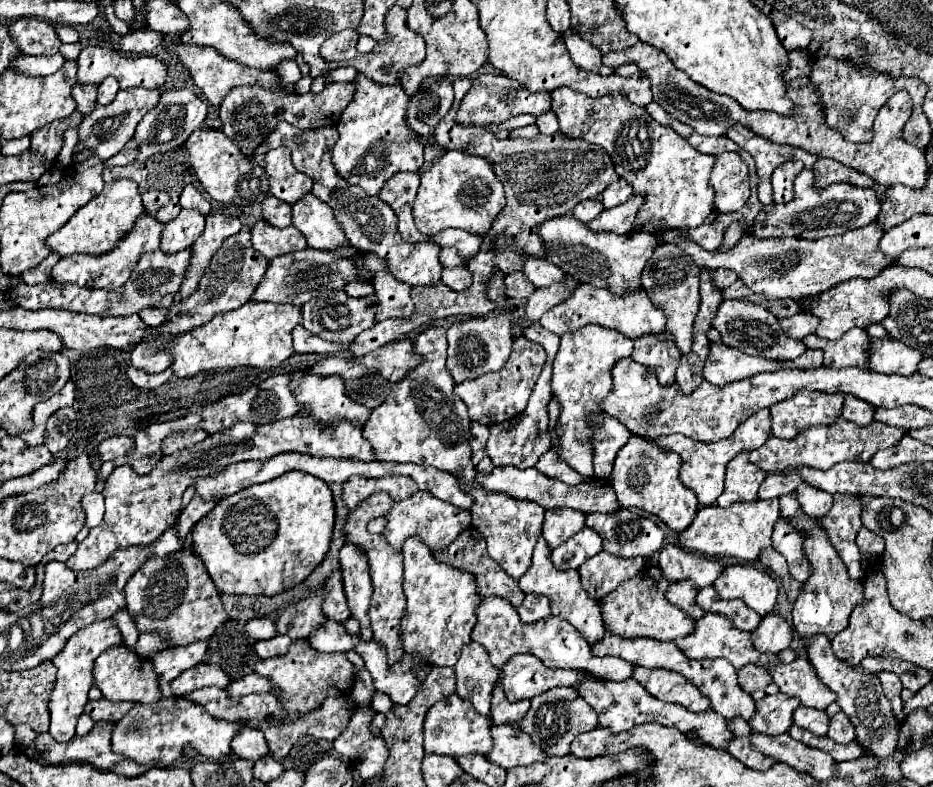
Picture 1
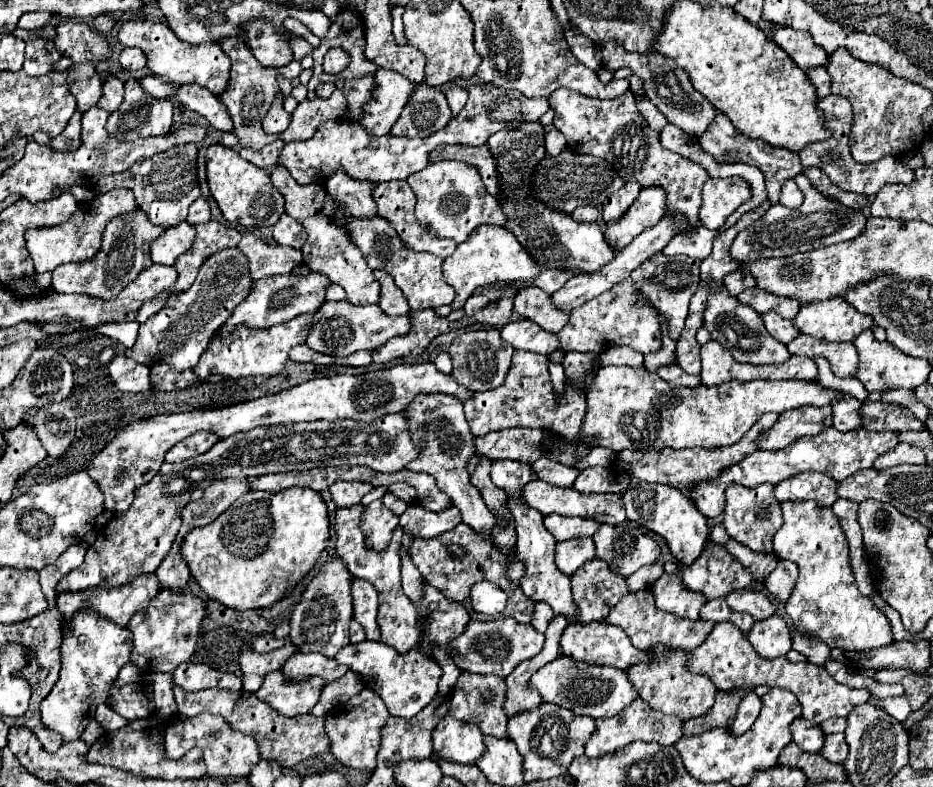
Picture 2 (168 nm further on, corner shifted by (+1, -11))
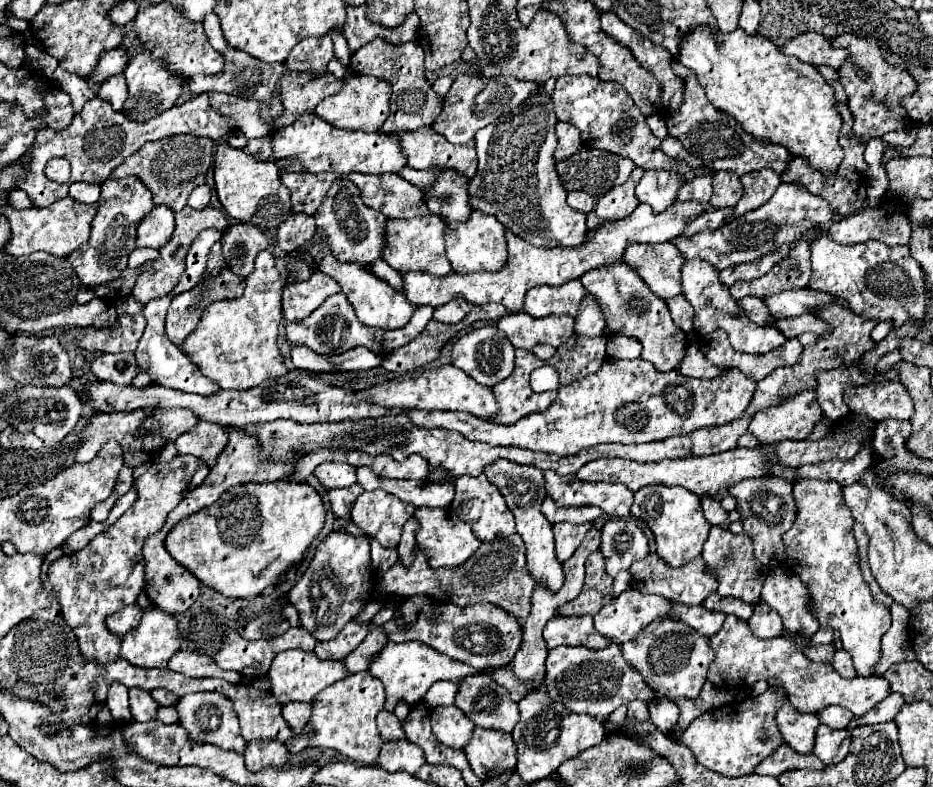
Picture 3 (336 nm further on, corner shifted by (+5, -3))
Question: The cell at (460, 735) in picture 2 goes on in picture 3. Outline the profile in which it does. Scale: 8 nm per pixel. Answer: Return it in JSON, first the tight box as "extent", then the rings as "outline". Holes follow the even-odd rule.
{"extent":[430,707,474,749],"outline":[[[436,707],[430,717],[432,733],[440,743],[452,749],[464,749],[470,743],[474,725],[458,707]]]}

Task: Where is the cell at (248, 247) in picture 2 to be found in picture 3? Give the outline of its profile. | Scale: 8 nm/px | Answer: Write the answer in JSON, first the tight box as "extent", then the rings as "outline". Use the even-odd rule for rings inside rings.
{"extent":[222,223,268,277],"outline":[[[234,223],[222,237],[222,251],[226,263],[236,275],[248,277],[254,269],[254,259],[260,249],[268,247],[268,237],[258,227],[248,223]]]}

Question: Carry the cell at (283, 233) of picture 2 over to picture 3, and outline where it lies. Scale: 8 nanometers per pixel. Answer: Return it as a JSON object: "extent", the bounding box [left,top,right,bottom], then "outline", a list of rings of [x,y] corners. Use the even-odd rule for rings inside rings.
{"extent":[278,213,316,253],"outline":[[[292,213],[280,227],[278,227],[278,247],[286,253],[292,253],[300,249],[306,241],[312,239],[316,231],[314,217],[312,215],[300,215]]]}

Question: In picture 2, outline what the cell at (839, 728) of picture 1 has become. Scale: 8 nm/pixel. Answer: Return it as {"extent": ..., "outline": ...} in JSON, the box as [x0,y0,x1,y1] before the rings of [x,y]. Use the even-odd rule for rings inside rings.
{"extent":[820,733,848,763],"outline":[[[844,733],[826,735],[826,741],[824,741],[824,747],[820,753],[830,763],[844,763],[844,759],[848,757],[848,745],[844,741]]]}

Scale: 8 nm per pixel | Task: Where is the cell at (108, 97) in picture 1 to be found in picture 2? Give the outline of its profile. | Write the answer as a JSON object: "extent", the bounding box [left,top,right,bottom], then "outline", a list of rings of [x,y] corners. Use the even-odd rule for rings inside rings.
{"extent":[98,77,124,111],"outline":[[[110,77],[104,83],[104,93],[98,101],[98,107],[106,109],[106,111],[116,111],[120,107],[122,99],[124,99],[124,83],[116,77]]]}

